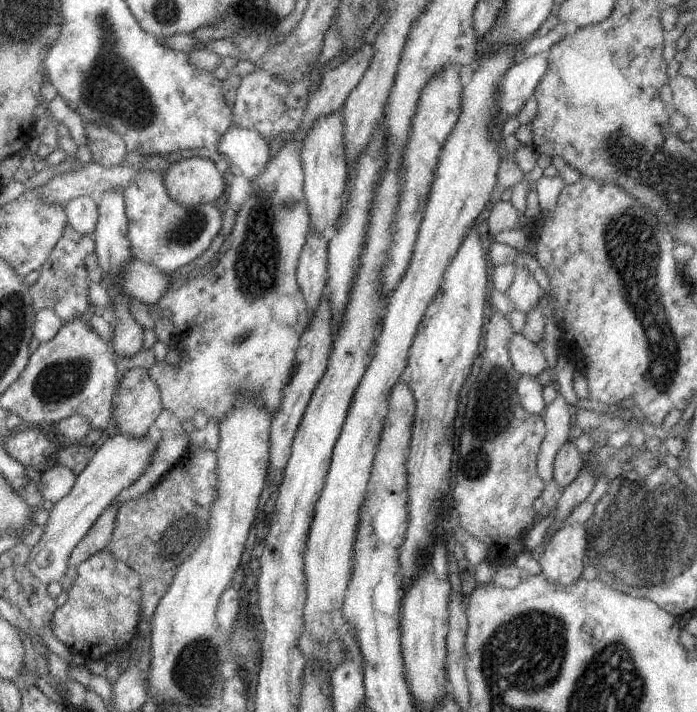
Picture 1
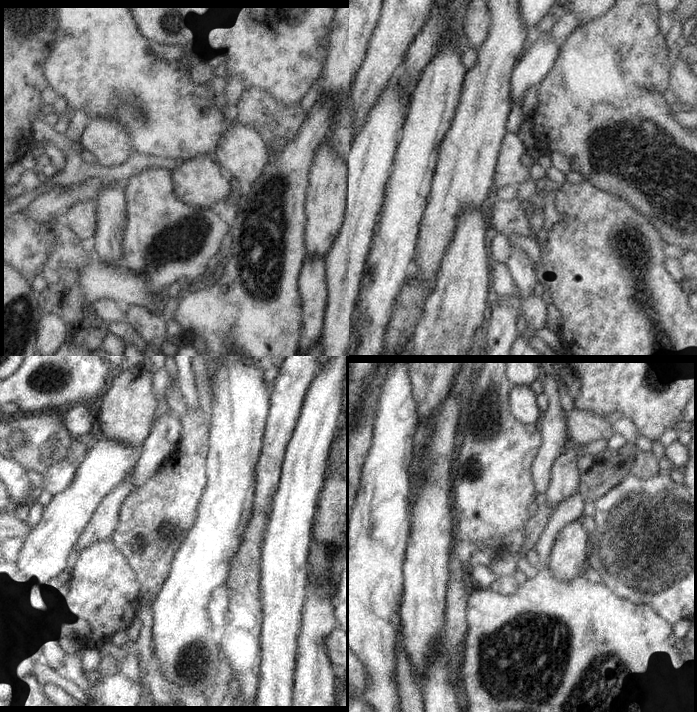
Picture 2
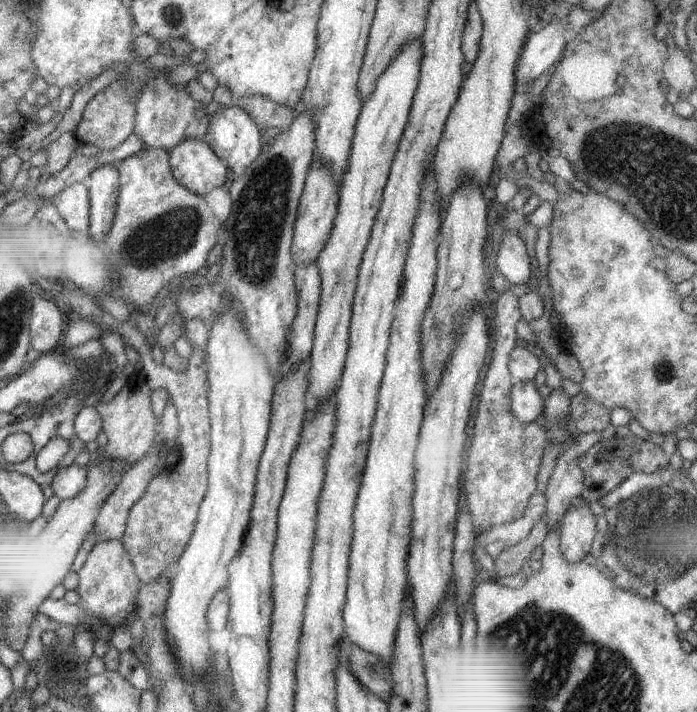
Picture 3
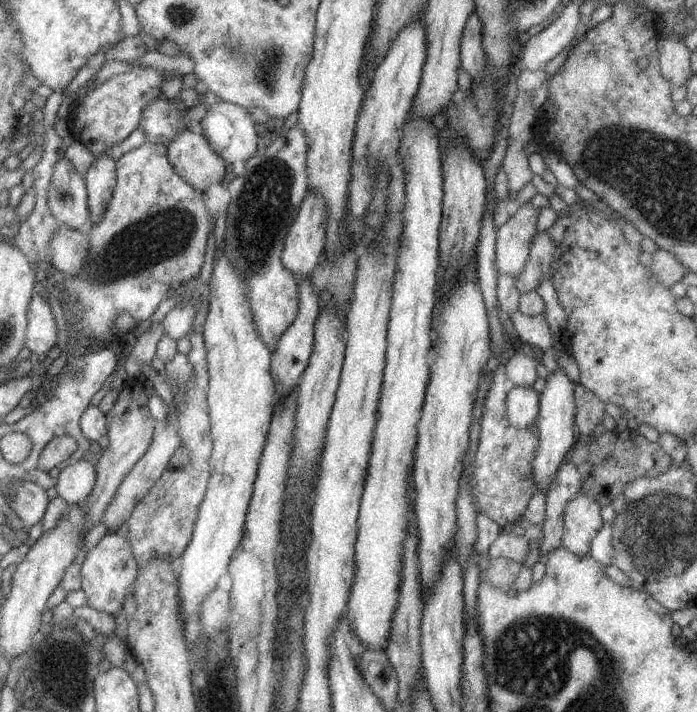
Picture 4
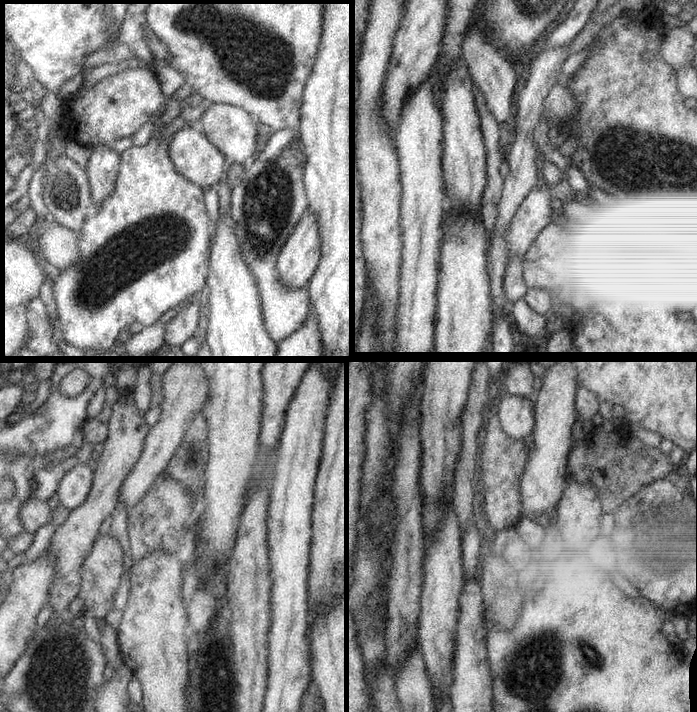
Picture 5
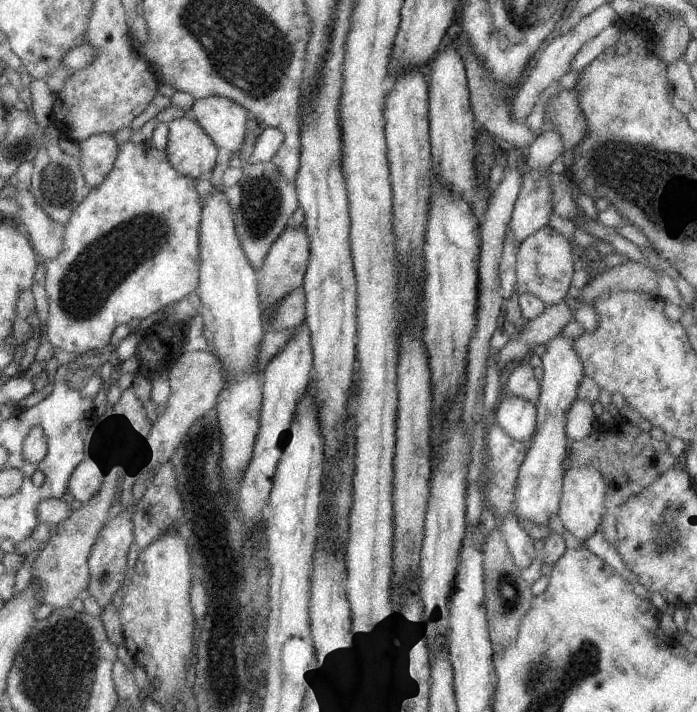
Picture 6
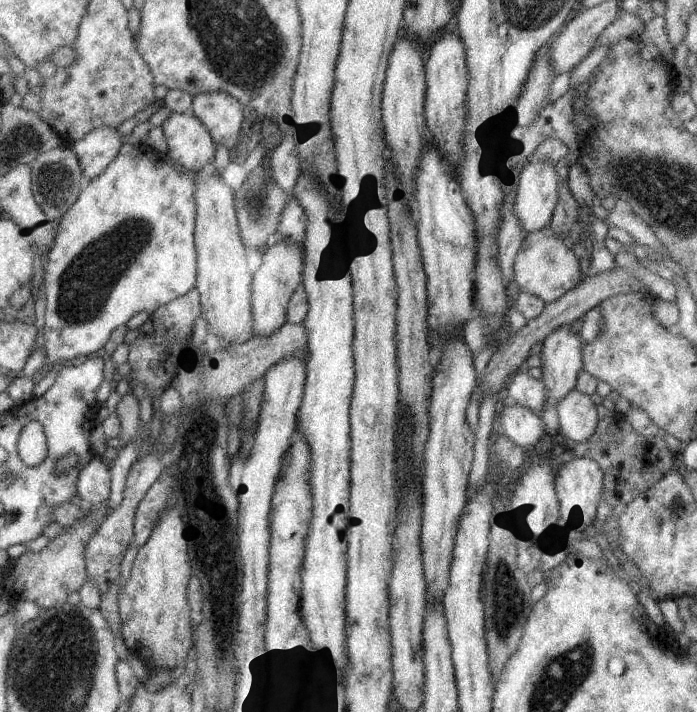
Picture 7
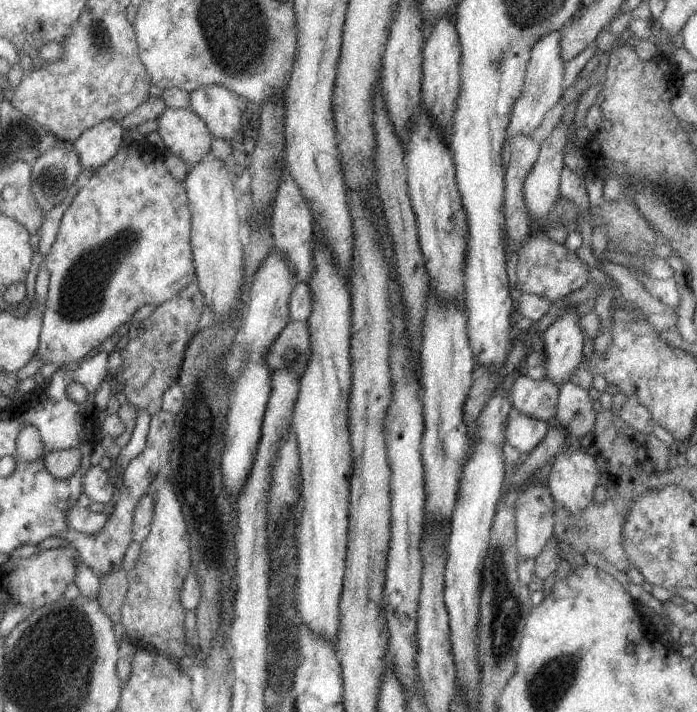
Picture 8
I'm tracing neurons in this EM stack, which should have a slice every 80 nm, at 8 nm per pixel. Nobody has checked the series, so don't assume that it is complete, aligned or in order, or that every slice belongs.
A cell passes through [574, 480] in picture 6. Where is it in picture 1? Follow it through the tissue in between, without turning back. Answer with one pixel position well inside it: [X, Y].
[563, 558]

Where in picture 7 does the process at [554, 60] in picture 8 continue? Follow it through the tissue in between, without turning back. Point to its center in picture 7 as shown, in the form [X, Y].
[535, 90]

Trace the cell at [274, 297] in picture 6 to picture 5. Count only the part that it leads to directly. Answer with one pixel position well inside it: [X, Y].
[297, 259]

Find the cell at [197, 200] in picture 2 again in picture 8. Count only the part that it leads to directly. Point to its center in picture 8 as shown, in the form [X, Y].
[182, 132]

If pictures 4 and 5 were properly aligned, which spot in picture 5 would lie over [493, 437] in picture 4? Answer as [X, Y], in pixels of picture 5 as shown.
[491, 442]

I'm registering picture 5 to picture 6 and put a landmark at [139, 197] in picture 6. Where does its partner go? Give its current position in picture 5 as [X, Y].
[143, 200]

